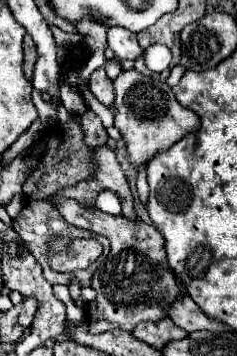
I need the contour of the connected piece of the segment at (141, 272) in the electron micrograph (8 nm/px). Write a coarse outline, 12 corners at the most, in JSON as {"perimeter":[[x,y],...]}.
{"perimeter":[[57,211],[105,235],[85,307],[91,333],[167,319],[181,291],[163,235],[145,221]]}

